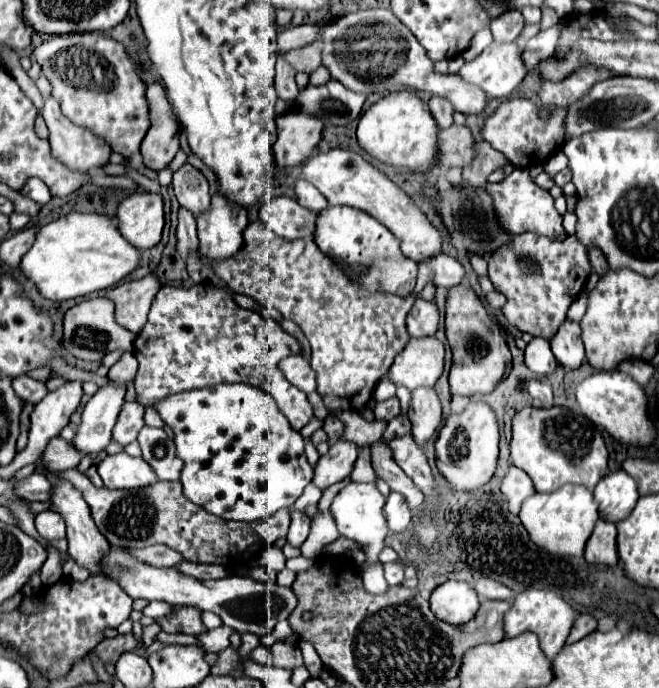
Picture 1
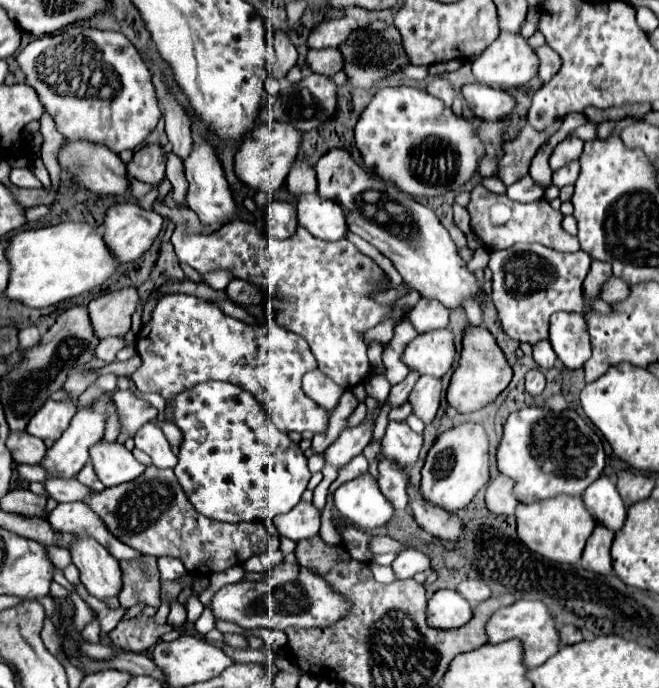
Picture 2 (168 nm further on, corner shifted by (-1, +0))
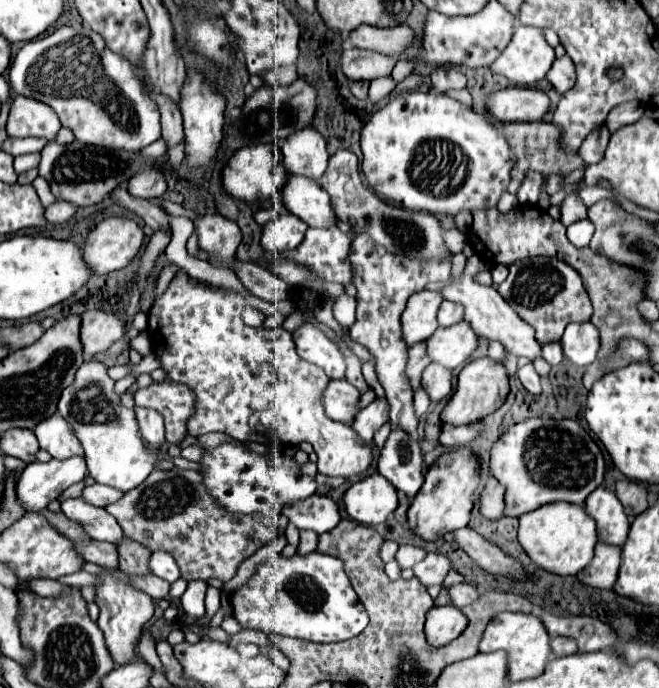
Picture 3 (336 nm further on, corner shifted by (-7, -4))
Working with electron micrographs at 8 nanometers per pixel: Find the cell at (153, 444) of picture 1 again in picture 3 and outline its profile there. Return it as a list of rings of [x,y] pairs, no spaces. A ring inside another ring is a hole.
[[[136,409],[136,419],[140,425],[140,433],[142,437],[150,443],[150,445],[162,445],[164,439],[164,421],[160,413],[154,413],[152,409]]]

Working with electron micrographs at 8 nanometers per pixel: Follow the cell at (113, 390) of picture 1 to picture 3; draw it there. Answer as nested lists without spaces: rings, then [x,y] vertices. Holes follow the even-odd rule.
[[[74,455],[66,461],[34,461],[22,471],[16,485],[16,493],[28,511],[40,511],[52,499],[58,499],[64,489],[74,483],[80,483],[86,475],[86,461],[80,455]]]

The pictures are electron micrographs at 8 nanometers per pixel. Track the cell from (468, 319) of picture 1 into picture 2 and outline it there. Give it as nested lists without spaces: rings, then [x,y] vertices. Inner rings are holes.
[[[470,327],[462,341],[460,363],[452,375],[446,399],[456,413],[472,413],[490,405],[510,383],[512,367],[508,365],[502,349],[496,345],[496,339],[486,327]]]

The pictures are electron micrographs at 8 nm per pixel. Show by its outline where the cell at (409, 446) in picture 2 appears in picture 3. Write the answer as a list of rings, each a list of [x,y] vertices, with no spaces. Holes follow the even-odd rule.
[[[358,235],[352,241],[352,255],[350,261],[354,261],[354,285],[358,289],[358,309],[356,309],[356,323],[350,327],[350,335],[362,343],[374,357],[376,357],[376,375],[382,383],[382,387],[386,389],[386,399],[390,403],[390,425],[392,429],[402,429],[406,433],[414,433],[418,429],[418,419],[414,415],[412,409],[412,389],[410,385],[406,385],[406,345],[402,345],[402,329],[400,329],[400,315],[402,309],[406,307],[406,301],[412,293],[422,291],[428,283],[432,281],[440,281],[446,279],[450,275],[450,263],[438,263],[438,261],[410,261],[408,257],[394,257],[390,253],[386,253],[386,249],[380,249],[378,245],[374,245],[370,241],[370,237],[366,235]]]

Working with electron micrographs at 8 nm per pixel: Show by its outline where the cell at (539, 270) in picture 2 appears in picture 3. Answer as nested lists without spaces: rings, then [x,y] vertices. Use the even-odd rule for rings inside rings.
[[[524,257],[514,261],[504,283],[498,285],[498,293],[510,307],[536,331],[540,345],[560,341],[564,329],[572,321],[590,321],[592,303],[584,289],[580,273],[558,257]]]

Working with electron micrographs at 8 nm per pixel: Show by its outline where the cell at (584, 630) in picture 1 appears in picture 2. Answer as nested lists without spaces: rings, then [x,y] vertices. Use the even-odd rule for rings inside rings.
[[[564,625],[564,627],[560,627],[560,643],[562,645],[572,645],[572,643],[578,643],[580,639],[584,639],[582,637],[582,631],[578,629],[578,627],[574,627],[574,625]]]

